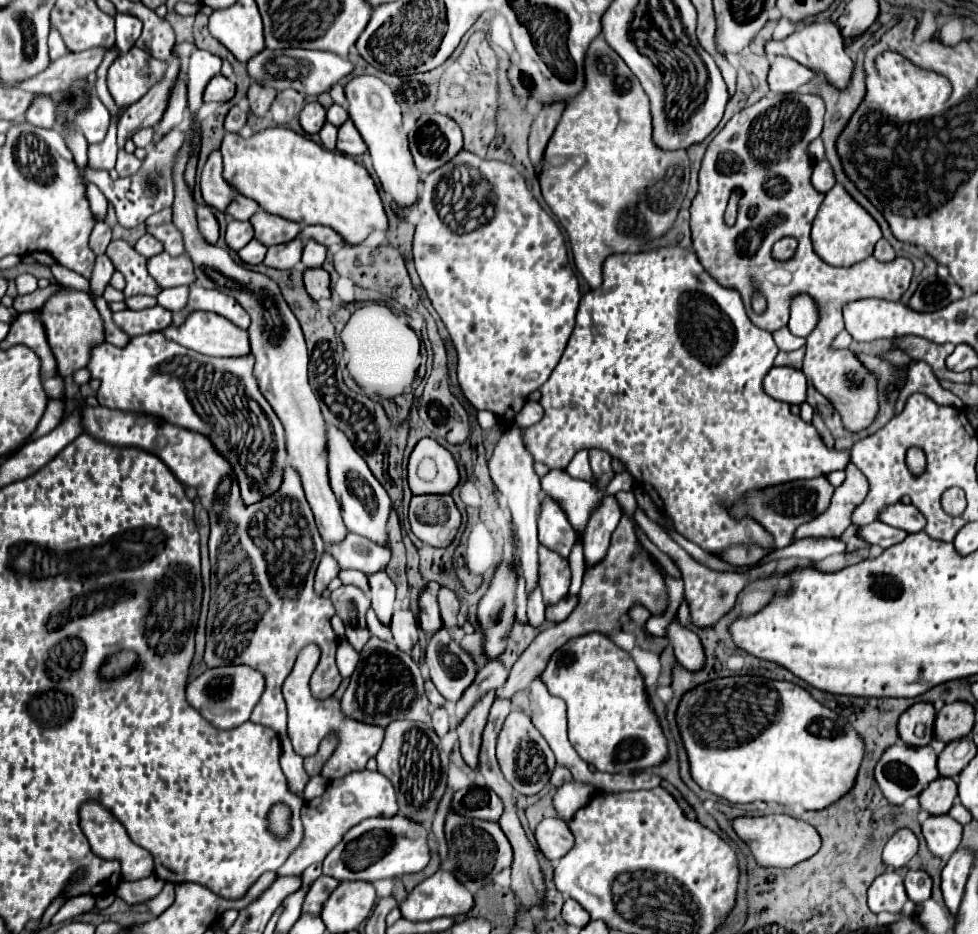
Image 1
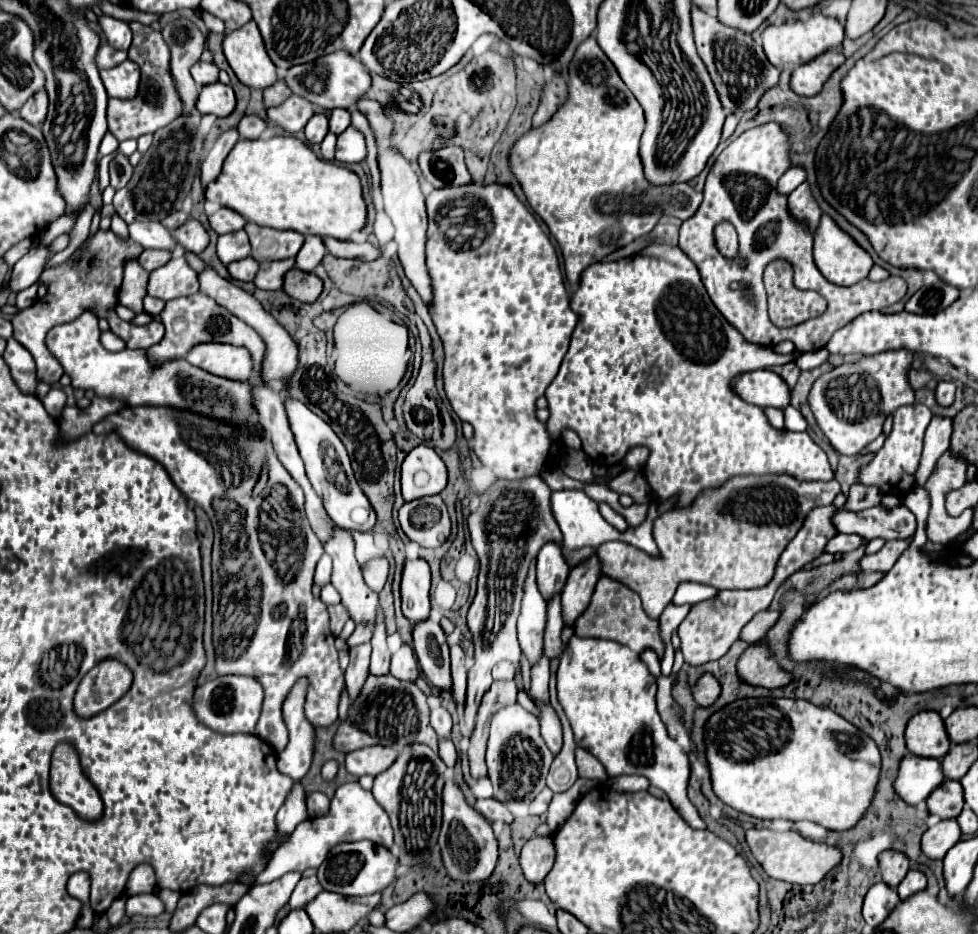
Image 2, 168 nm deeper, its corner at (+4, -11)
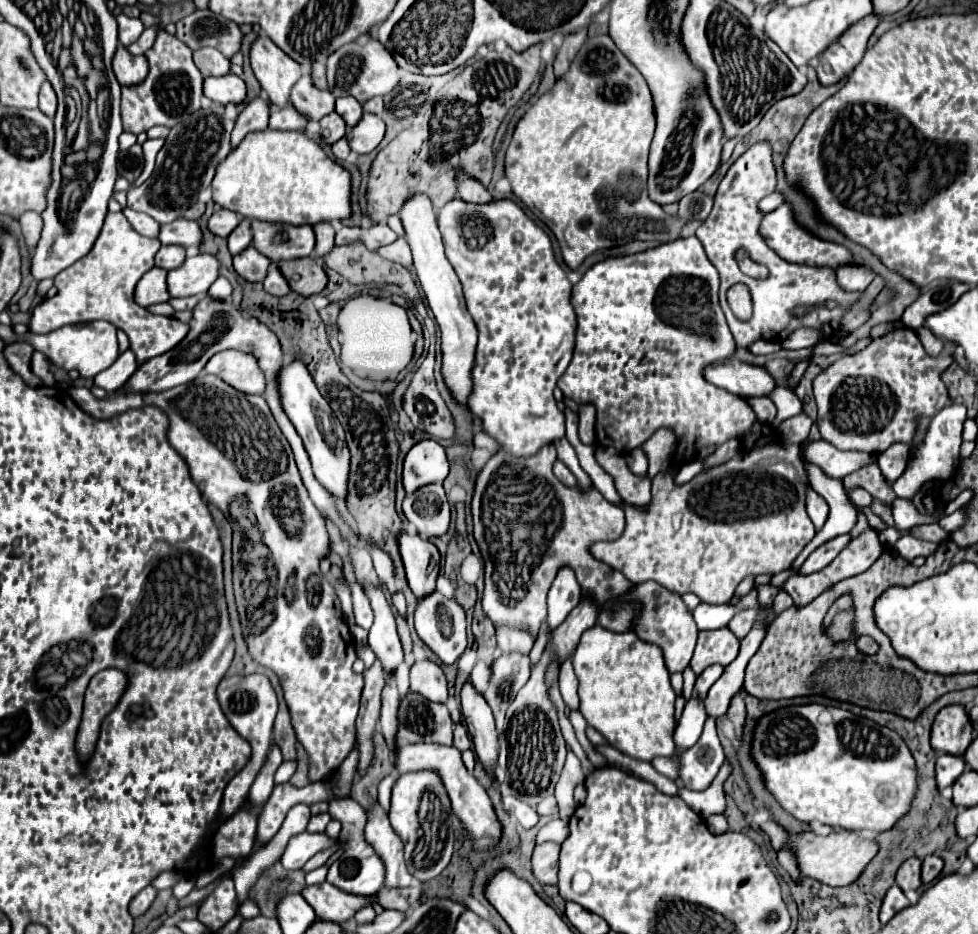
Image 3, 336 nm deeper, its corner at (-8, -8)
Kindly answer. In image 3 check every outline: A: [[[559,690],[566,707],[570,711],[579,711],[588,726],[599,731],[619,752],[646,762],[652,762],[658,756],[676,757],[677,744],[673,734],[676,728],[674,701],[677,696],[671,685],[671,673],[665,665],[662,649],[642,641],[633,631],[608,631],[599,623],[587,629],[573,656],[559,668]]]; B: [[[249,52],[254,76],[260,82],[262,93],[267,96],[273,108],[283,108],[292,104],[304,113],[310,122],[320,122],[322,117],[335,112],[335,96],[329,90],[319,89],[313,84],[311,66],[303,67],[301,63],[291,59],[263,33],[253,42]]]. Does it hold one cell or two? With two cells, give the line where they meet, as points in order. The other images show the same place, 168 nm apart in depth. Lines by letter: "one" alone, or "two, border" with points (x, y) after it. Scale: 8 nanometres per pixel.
A: two, border (571, 658), (572, 667), (578, 679), (579, 710)
B: two, border (304, 67), (299, 79), (290, 90), (289, 103)

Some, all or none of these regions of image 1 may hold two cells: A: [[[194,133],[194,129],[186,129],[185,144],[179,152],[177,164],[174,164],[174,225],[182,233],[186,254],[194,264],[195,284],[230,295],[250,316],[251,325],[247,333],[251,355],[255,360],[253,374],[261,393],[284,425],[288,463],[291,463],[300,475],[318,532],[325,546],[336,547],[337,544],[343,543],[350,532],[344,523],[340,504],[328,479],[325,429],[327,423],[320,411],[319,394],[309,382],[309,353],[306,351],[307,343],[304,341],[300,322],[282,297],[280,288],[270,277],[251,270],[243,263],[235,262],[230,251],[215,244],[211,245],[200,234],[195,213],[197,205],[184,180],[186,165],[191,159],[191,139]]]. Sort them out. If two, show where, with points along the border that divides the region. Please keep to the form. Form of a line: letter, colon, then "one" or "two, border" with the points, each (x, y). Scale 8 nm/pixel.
A: one

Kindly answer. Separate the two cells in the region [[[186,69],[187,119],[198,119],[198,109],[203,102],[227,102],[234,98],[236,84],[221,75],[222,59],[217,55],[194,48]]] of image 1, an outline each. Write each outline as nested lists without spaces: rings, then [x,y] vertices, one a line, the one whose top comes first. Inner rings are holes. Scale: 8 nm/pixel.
[[[194,48],[186,69],[187,119],[198,119],[198,109],[203,104],[203,91],[212,77],[221,73],[222,59],[217,55]]]
[[[218,74],[212,77],[203,91],[203,102],[227,102],[234,98],[236,84],[233,79]]]

